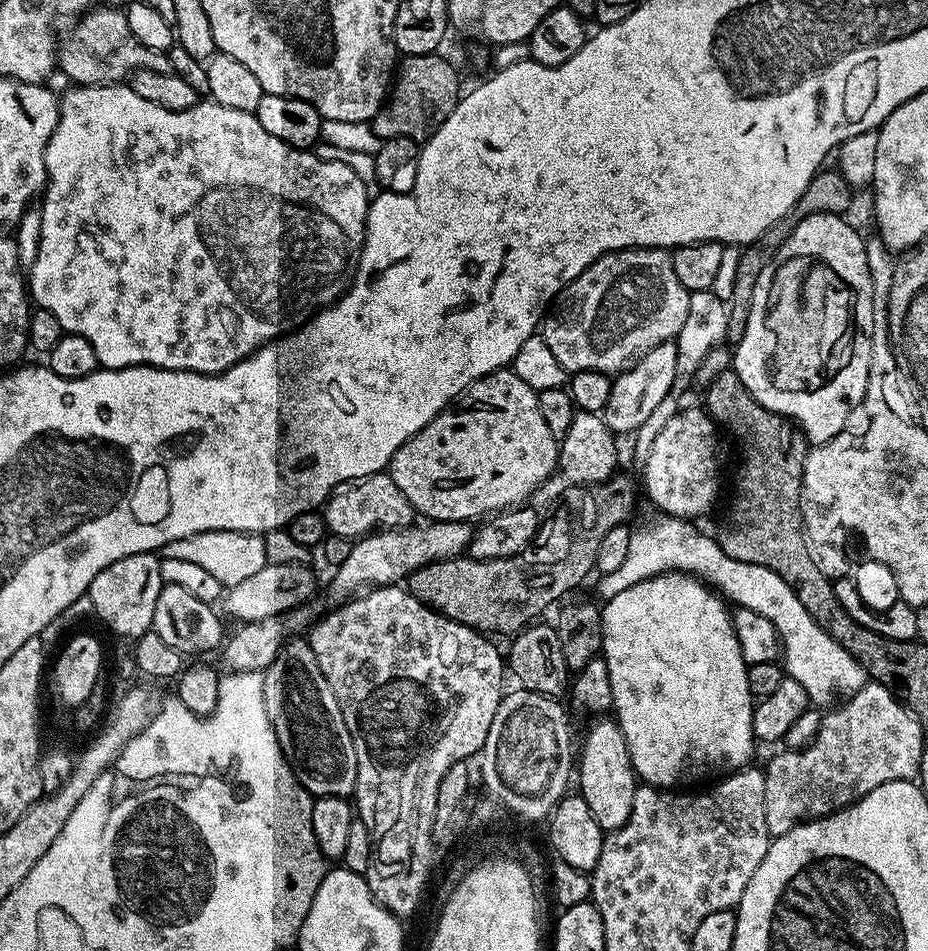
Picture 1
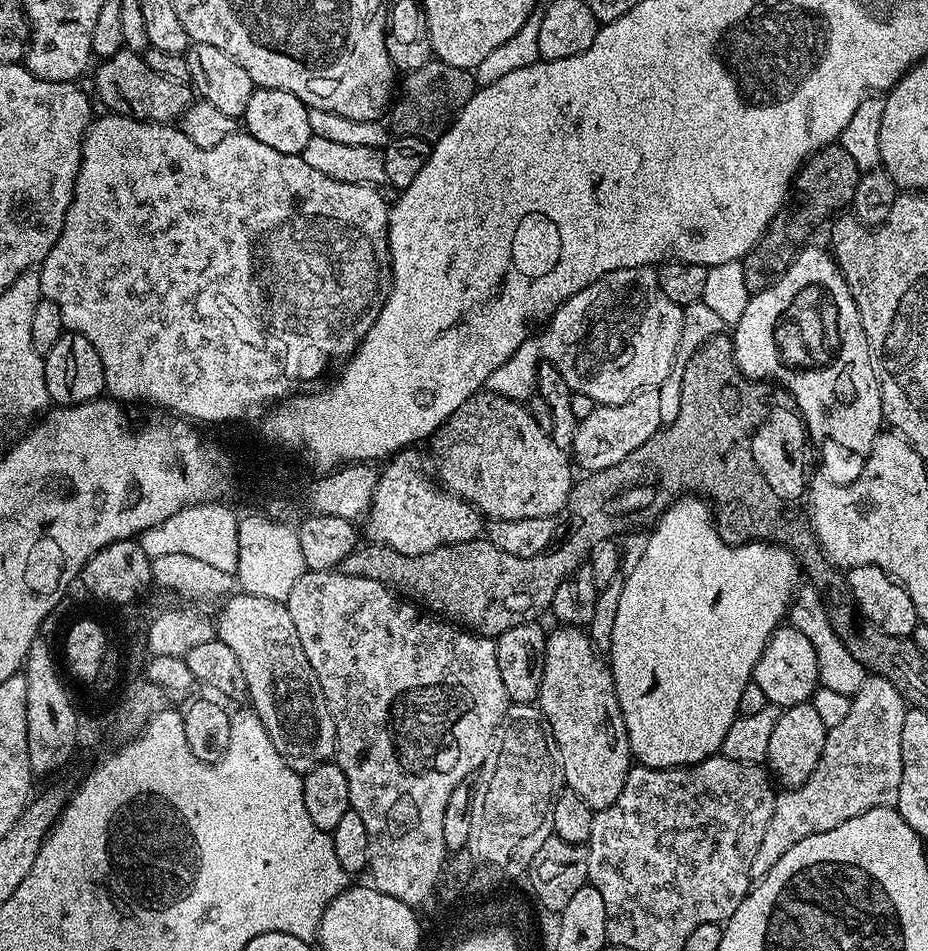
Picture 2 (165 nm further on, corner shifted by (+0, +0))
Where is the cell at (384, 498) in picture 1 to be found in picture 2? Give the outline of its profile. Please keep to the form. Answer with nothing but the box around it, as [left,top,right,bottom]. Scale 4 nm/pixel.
[362,450,481,556]

